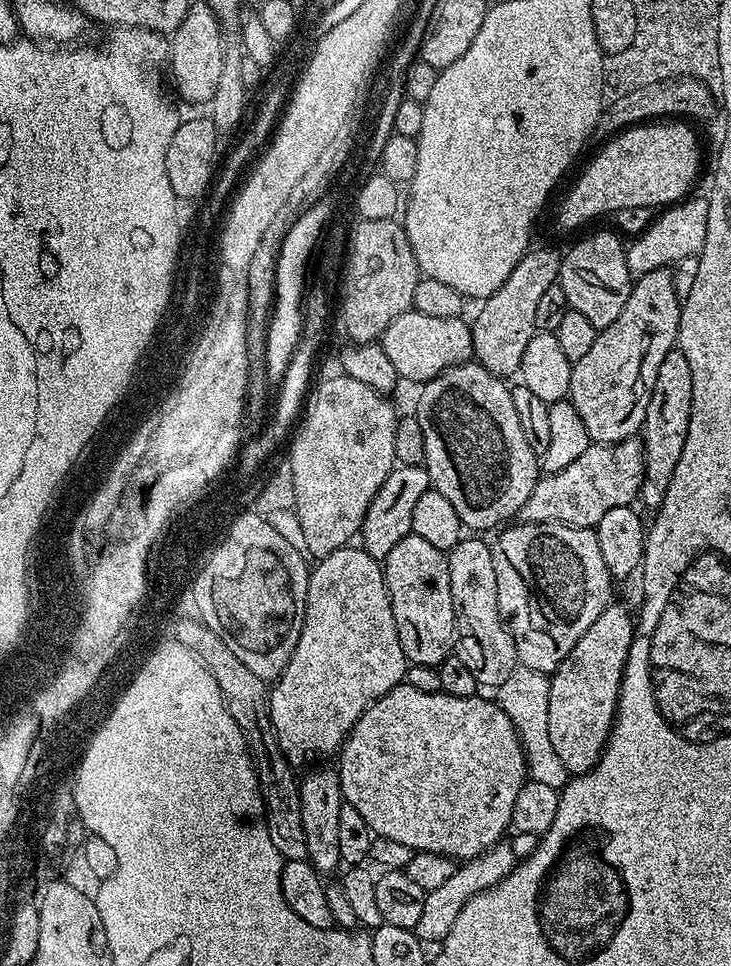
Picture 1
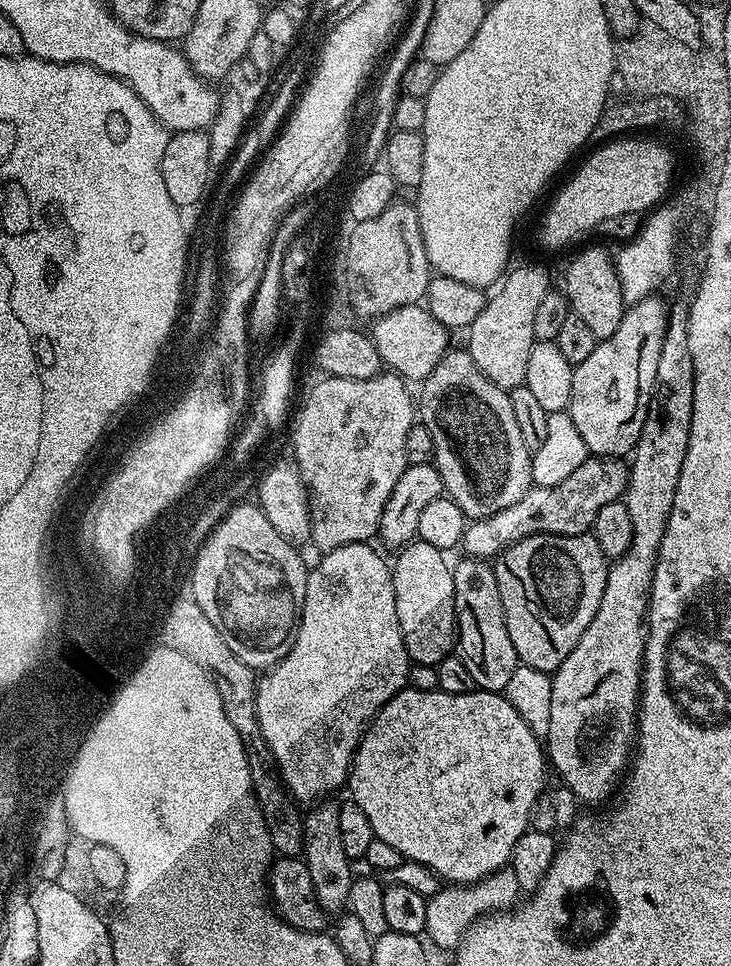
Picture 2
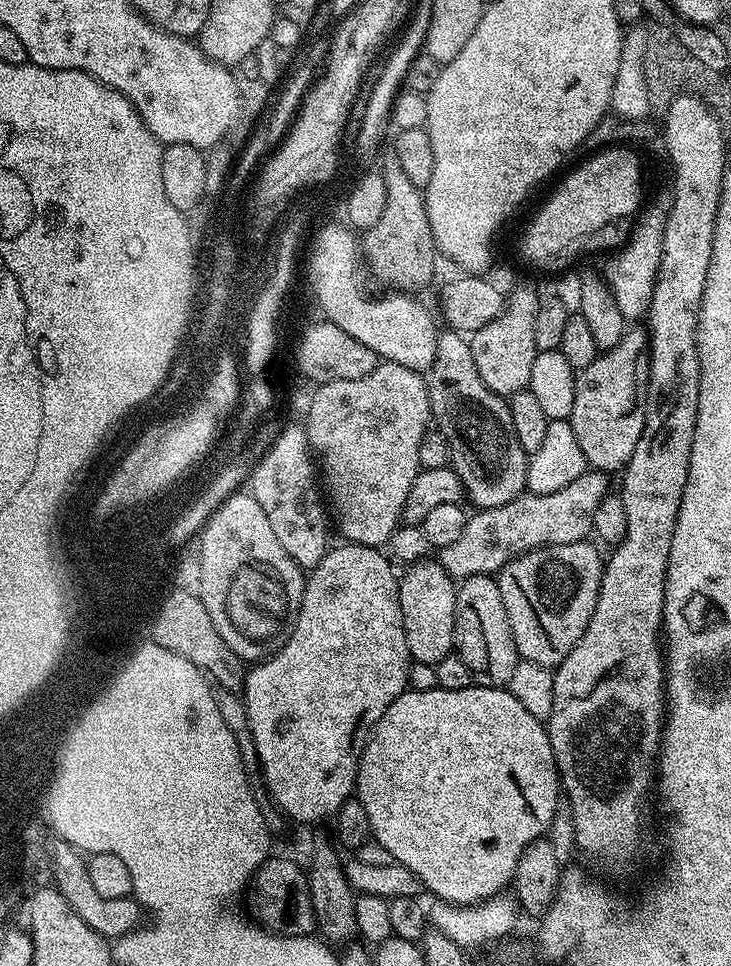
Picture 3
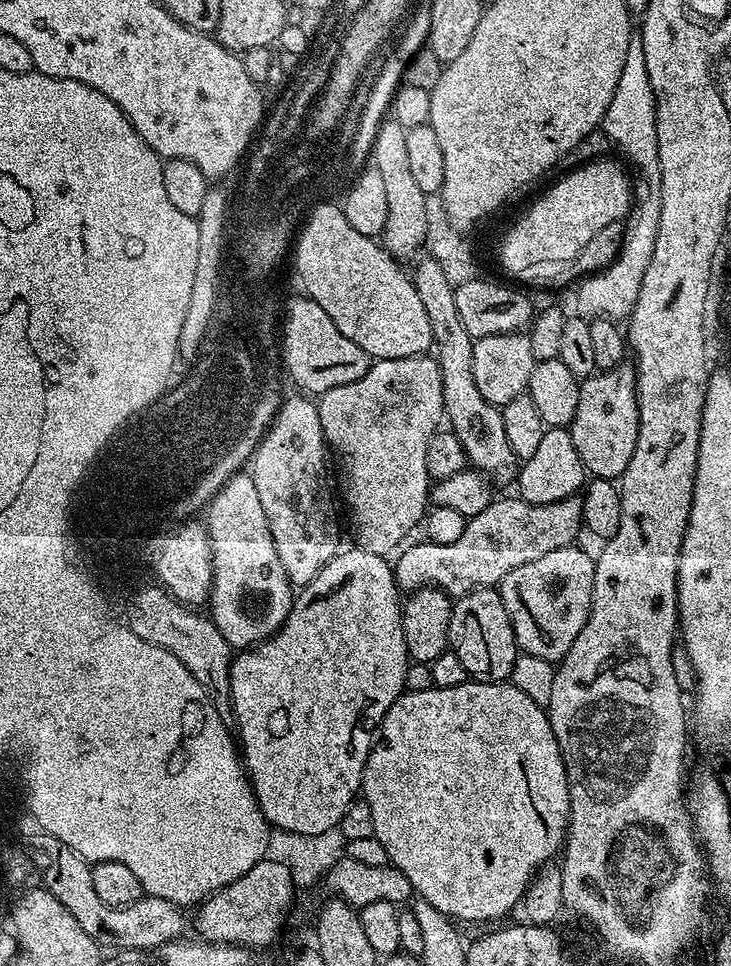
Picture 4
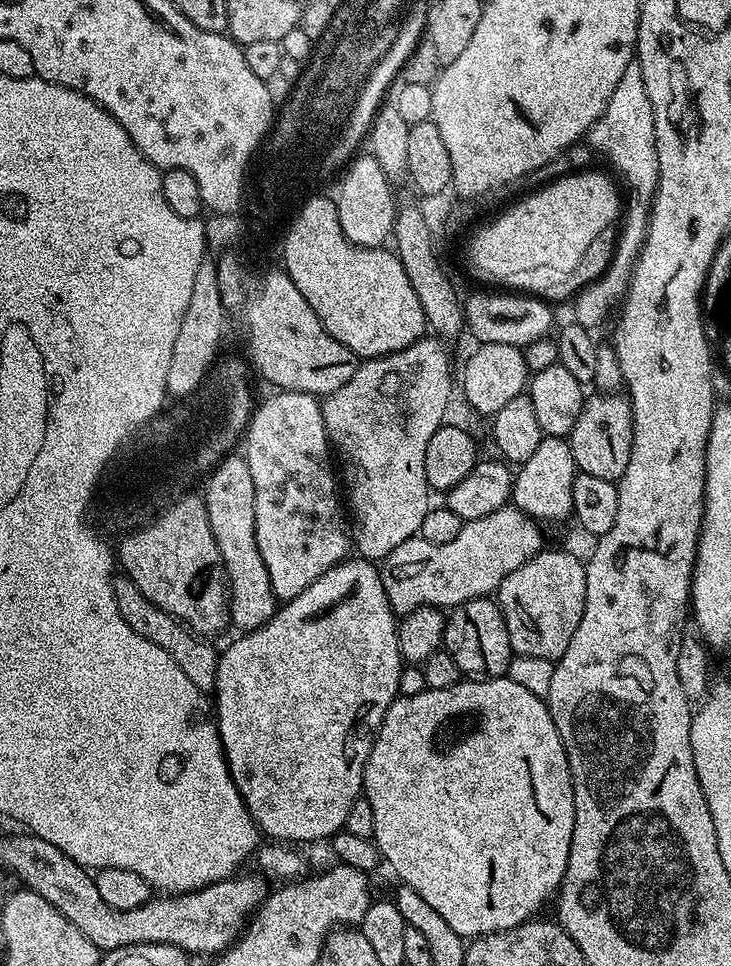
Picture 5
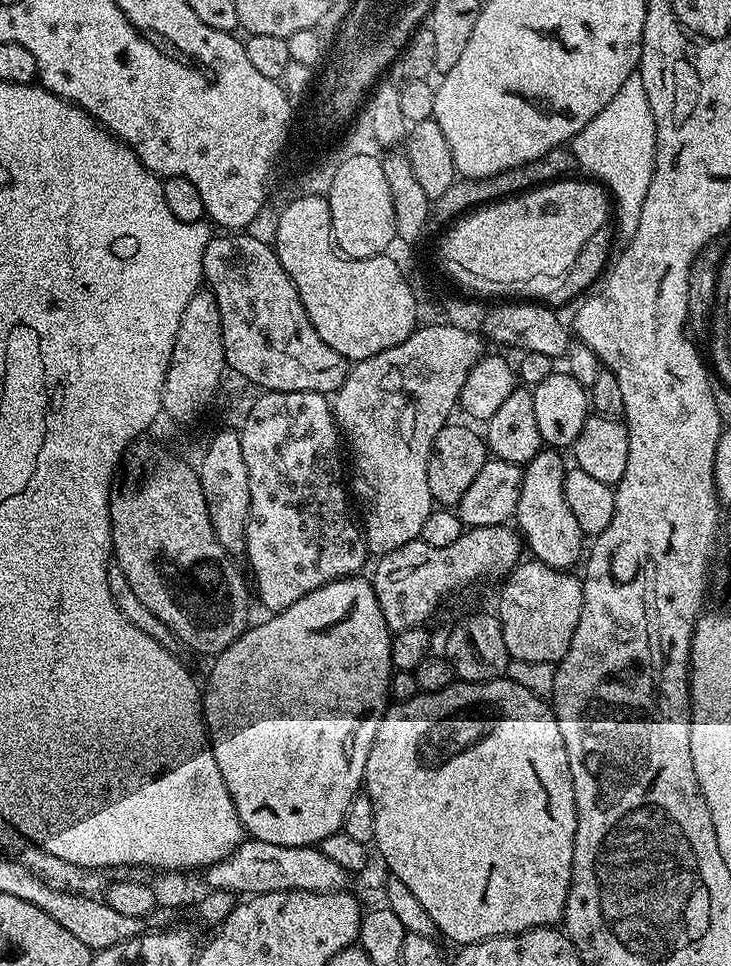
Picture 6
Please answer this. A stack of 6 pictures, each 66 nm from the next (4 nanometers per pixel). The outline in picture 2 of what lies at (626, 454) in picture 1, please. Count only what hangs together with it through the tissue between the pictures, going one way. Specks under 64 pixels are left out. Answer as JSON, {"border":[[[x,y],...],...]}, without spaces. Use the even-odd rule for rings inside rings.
{"border":[[[590,458],[570,474],[570,478],[558,482],[558,486],[553,488],[529,488],[514,506],[506,506],[506,510],[498,510],[498,514],[490,514],[481,520],[471,521],[464,529],[464,539],[462,548],[465,548],[467,555],[472,558],[495,558],[505,552],[514,542],[518,542],[527,536],[533,536],[539,532],[549,532],[550,534],[562,534],[563,536],[583,536],[589,531],[598,518],[598,510],[610,502],[621,499],[628,487],[629,465],[620,458]]]}

